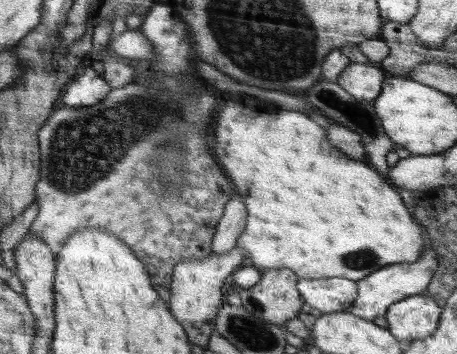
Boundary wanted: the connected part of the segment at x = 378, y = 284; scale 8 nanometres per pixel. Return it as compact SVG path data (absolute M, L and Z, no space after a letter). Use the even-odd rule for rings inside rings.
M428 241L425 245L425 251L421 253L419 260L413 264L391 264L385 268L379 268L370 276L357 281L358 295L356 301L347 309L347 313L359 316L364 320L373 321L377 317L383 317L392 304L407 296L423 294L433 279L433 272L437 269L437 258L435 250L431 248Z

